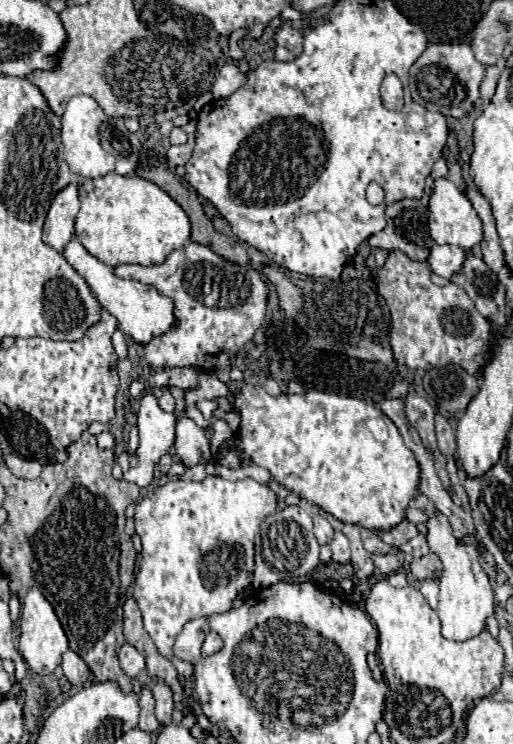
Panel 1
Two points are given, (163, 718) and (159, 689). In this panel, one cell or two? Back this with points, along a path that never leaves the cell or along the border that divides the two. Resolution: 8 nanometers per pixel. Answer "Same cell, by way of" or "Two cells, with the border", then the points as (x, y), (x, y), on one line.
Same cell, by way of (160, 704)

